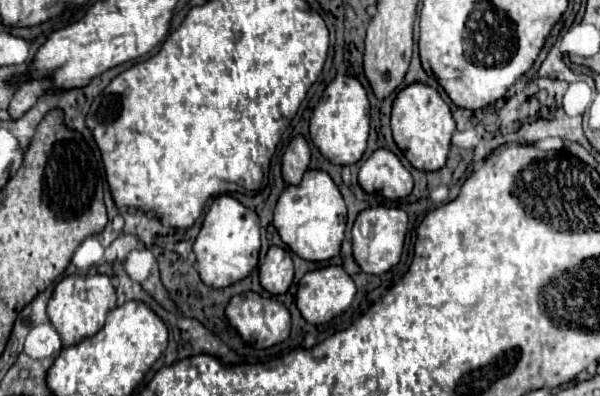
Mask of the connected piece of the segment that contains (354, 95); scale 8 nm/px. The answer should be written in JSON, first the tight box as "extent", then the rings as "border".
{"extent":[310,74,370,166],"border":[[[348,74],[336,76],[326,86],[310,118],[312,142],[332,164],[340,164],[340,166],[356,164],[366,150],[368,130],[370,130],[370,102],[364,86],[354,76],[348,76]]]}

